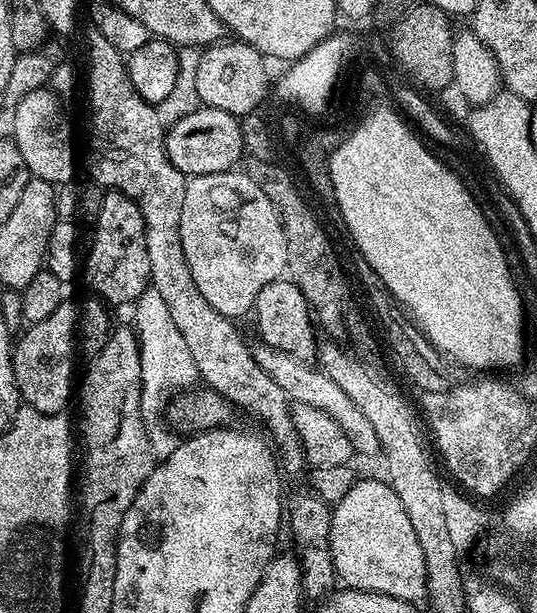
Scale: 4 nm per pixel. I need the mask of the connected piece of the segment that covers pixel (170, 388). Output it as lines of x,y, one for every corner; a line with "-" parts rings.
148,286
145,291
133,301
135,308
135,321
133,327
135,336
139,340
139,353
141,354
141,382
143,383
143,393
141,394
141,414
143,421
147,423
147,437
151,443
151,452
155,455
156,461
163,461
173,454
173,450
181,443
180,437
166,423
160,422
165,416
167,405
172,396
190,389
199,380
197,366
193,366
193,358
189,354
189,345
185,343
185,338
181,338
181,330
177,330
177,325
173,323
173,318
169,314
165,301
157,290

